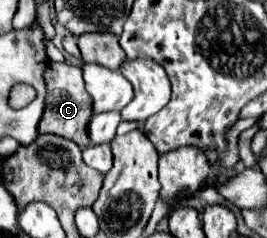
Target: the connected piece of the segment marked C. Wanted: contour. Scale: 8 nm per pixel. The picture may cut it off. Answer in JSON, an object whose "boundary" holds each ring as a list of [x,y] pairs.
{"boundary":[[[50,63],[50,67],[44,71],[44,79],[46,79],[46,111],[38,125],[38,133],[60,135],[64,139],[74,141],[80,149],[88,147],[90,139],[86,129],[92,117],[92,99],[84,85],[82,67],[70,63]]]}

